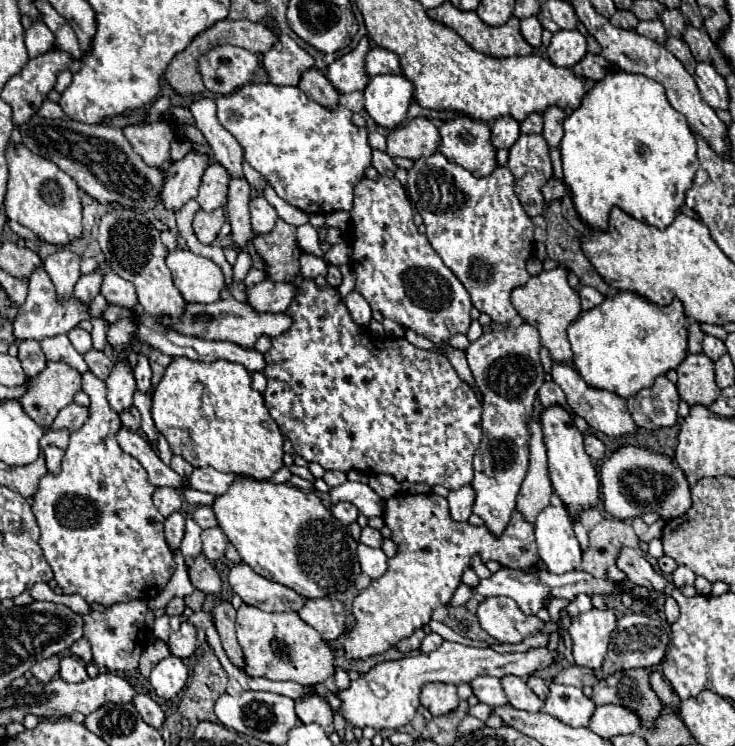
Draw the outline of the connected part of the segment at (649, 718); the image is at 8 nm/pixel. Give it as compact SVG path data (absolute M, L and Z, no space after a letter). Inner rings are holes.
M633 668L607 676L593 686L593 700L597 706L601 704L627 704L627 708L635 708L639 716L643 716L643 726L651 726L653 720L661 714L661 700L649 686L647 670Z

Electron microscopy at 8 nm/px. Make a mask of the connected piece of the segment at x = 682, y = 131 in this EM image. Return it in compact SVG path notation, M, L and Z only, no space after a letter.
M611 70L599 84L593 84L581 106L565 118L565 136L559 148L563 156L563 182L573 198L575 210L581 220L595 230L607 228L613 206L619 206L641 222L665 230L685 202L685 192L691 188L699 168L695 136L691 134L685 116L667 102L663 86L643 74L629 74L623 70Z

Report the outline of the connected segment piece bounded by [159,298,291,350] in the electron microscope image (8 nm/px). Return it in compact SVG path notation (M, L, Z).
M235 298L217 300L213 304L187 304L187 310L179 320L163 318L159 322L171 328L179 328L179 332L187 332L189 336L199 336L205 340L225 340L247 350L255 348L255 340L259 336L267 334L273 338L283 334L291 326L291 318L287 314L257 314L249 304L241 304Z

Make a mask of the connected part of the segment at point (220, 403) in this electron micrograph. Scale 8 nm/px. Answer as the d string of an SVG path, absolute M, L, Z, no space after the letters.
M185 356L173 358L161 382L153 390L151 414L157 432L165 436L171 452L183 456L195 468L211 466L219 472L231 472L253 480L267 480L283 466L283 434L275 420L269 416L263 396L251 388L251 374L241 364L227 360L207 364L189 360Z

